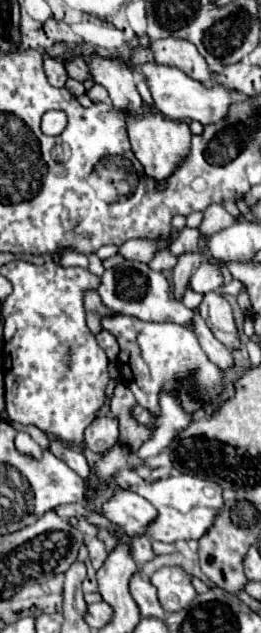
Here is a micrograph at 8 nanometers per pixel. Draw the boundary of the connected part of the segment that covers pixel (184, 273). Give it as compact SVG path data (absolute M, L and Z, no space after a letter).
M205 238L199 240L199 252L179 256L177 266L173 270L173 296L175 296L175 300L181 300L185 290L189 288L189 280L191 280L193 272L199 268L199 264L203 260L203 256L201 256L203 246L205 246Z

